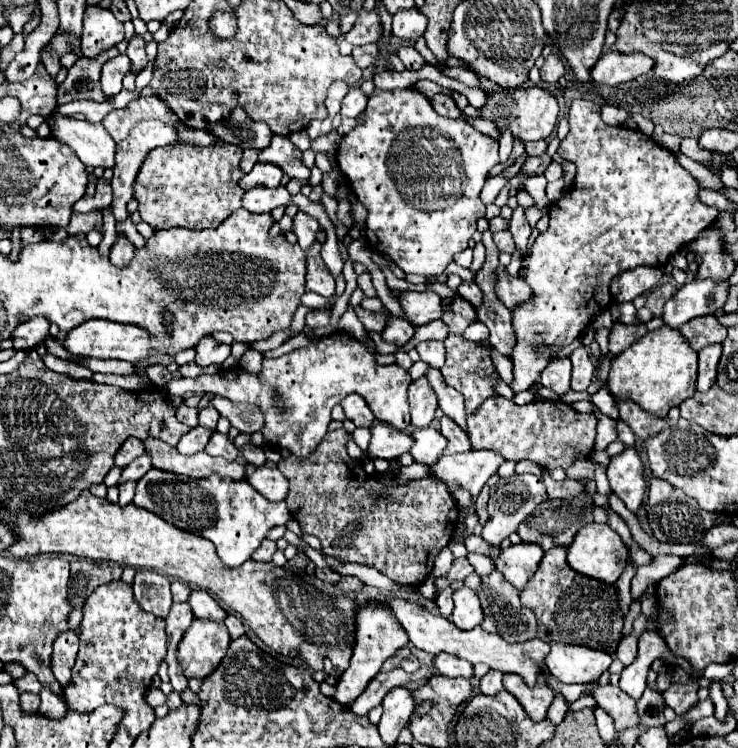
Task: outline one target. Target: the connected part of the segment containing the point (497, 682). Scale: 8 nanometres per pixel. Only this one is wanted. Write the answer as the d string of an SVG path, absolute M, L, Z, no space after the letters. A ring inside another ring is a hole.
M490 671L488 675L484 675L480 679L480 691L484 695L496 695L502 689L504 689L504 685L502 685L502 673L498 673L498 671Z

